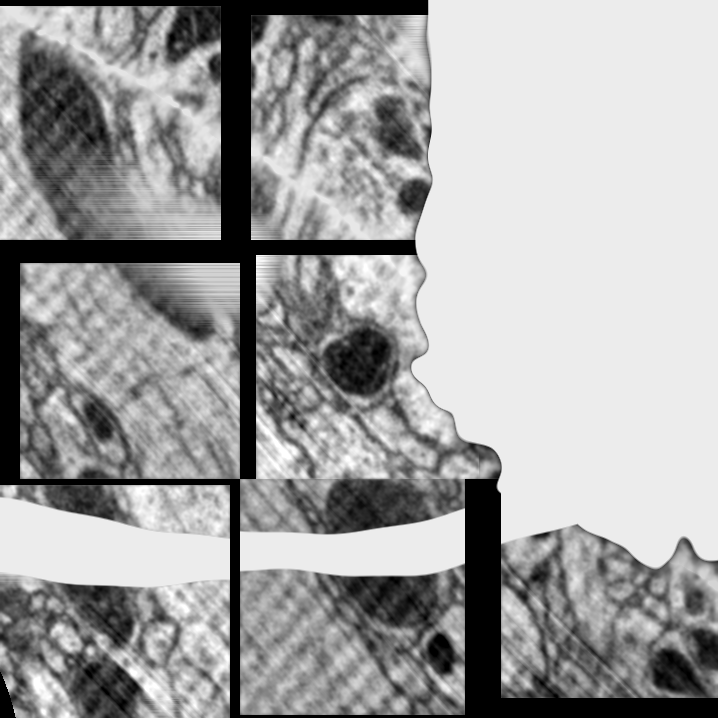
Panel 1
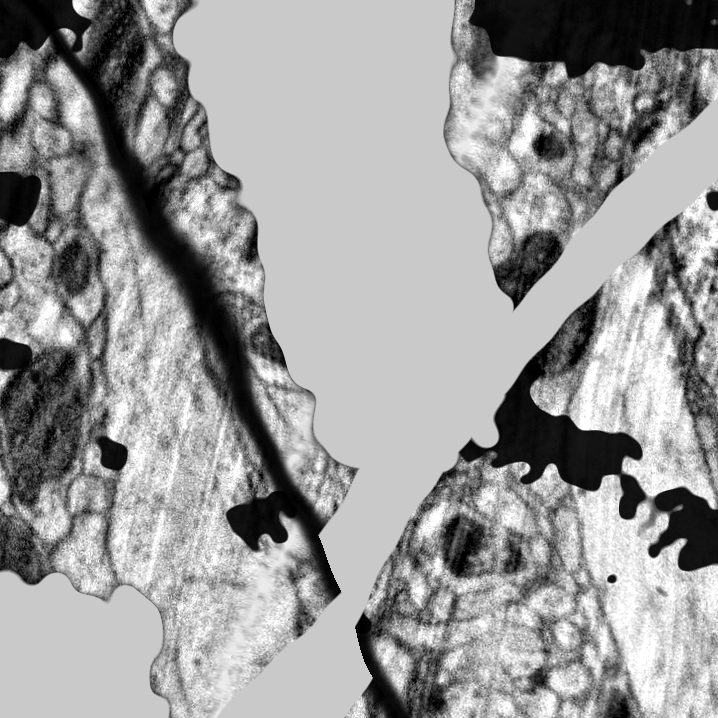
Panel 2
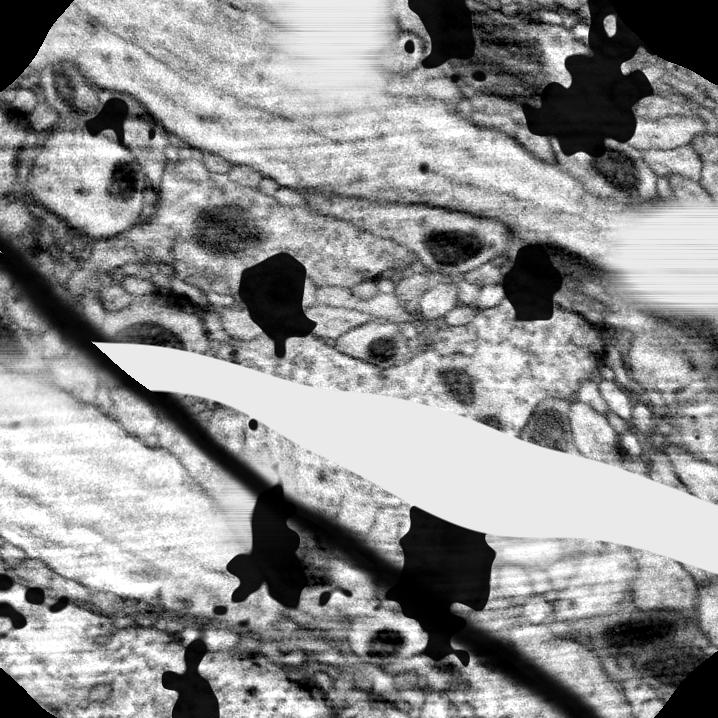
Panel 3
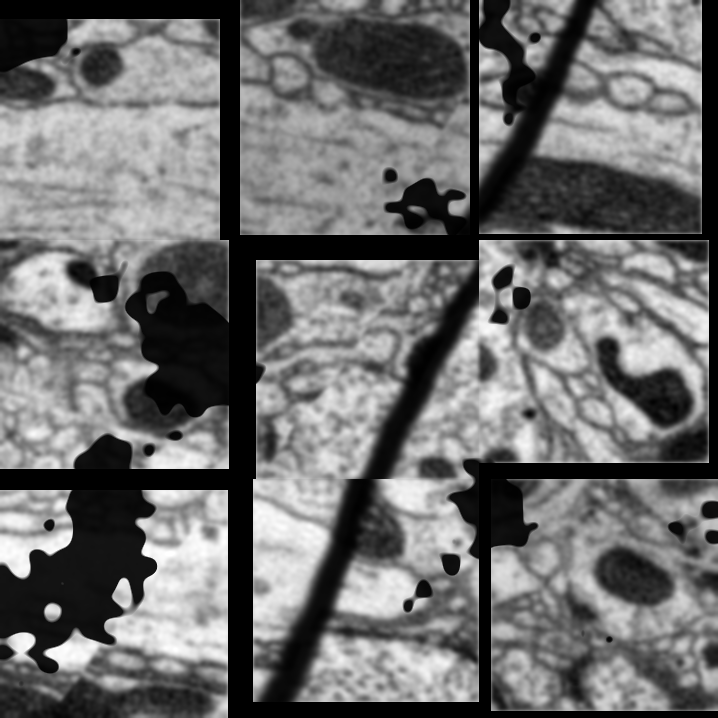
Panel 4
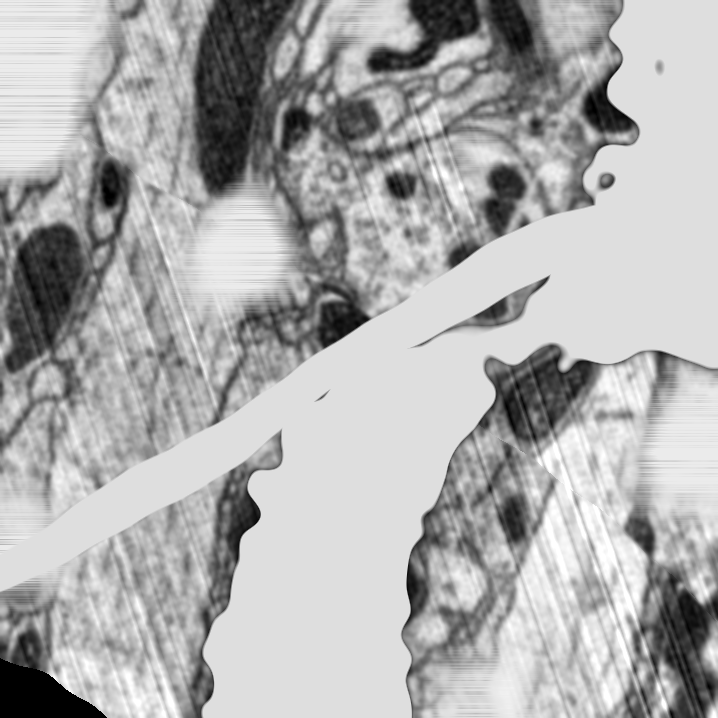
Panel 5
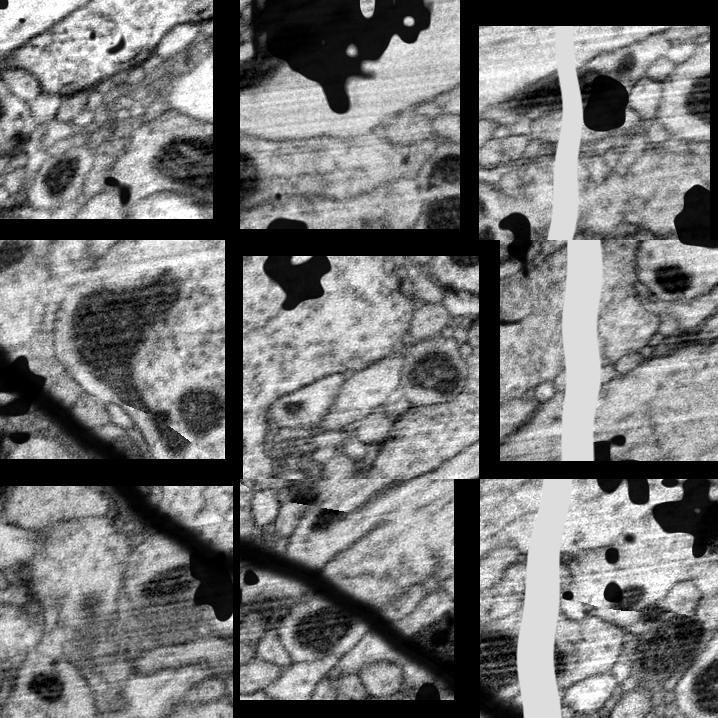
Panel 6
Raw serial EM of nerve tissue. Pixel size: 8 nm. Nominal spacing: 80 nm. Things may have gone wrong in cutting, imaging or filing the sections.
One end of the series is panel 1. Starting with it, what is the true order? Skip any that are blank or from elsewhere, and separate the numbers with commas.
1, 5, 4, 2, 3, 6

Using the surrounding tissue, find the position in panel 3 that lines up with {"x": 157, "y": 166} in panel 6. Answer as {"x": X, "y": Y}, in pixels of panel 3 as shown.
{"x": 315, "y": 572}

